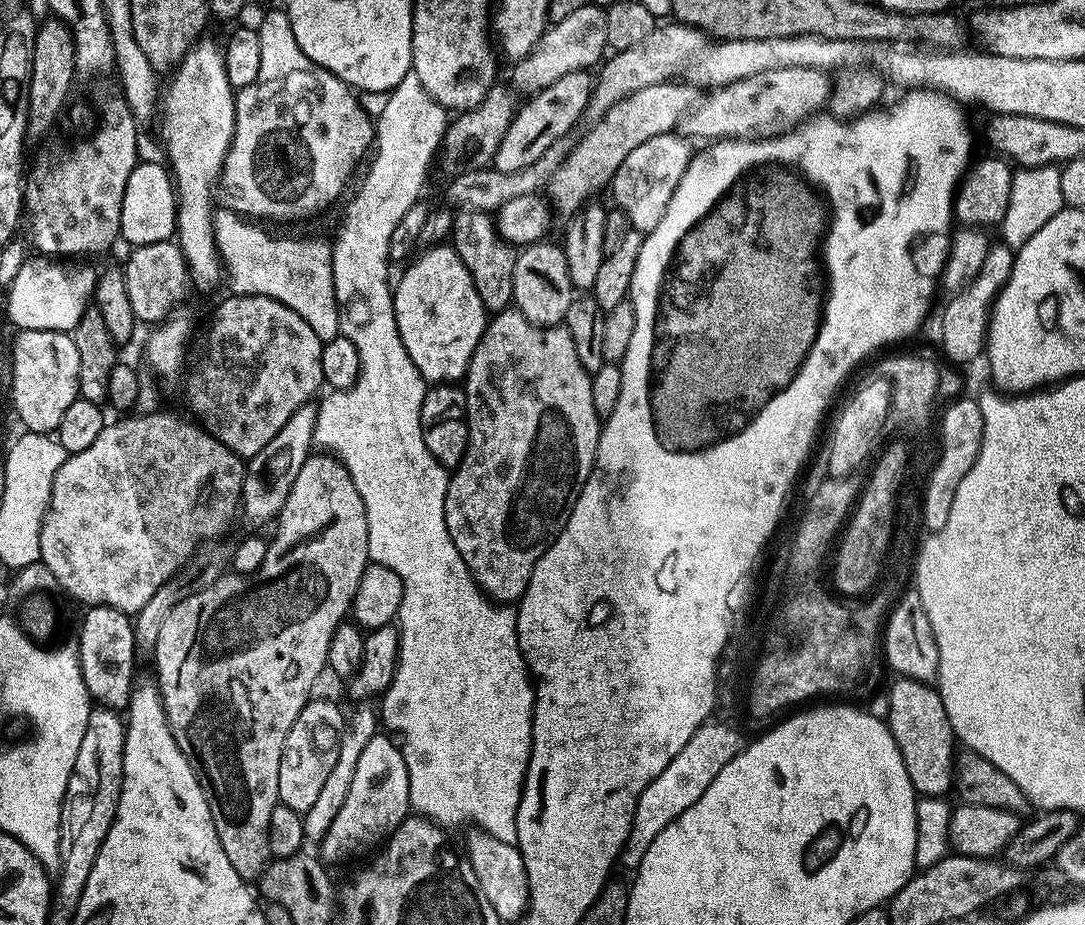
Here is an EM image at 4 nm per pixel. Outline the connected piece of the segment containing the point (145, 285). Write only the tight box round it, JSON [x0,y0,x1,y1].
[122,239,194,326]

